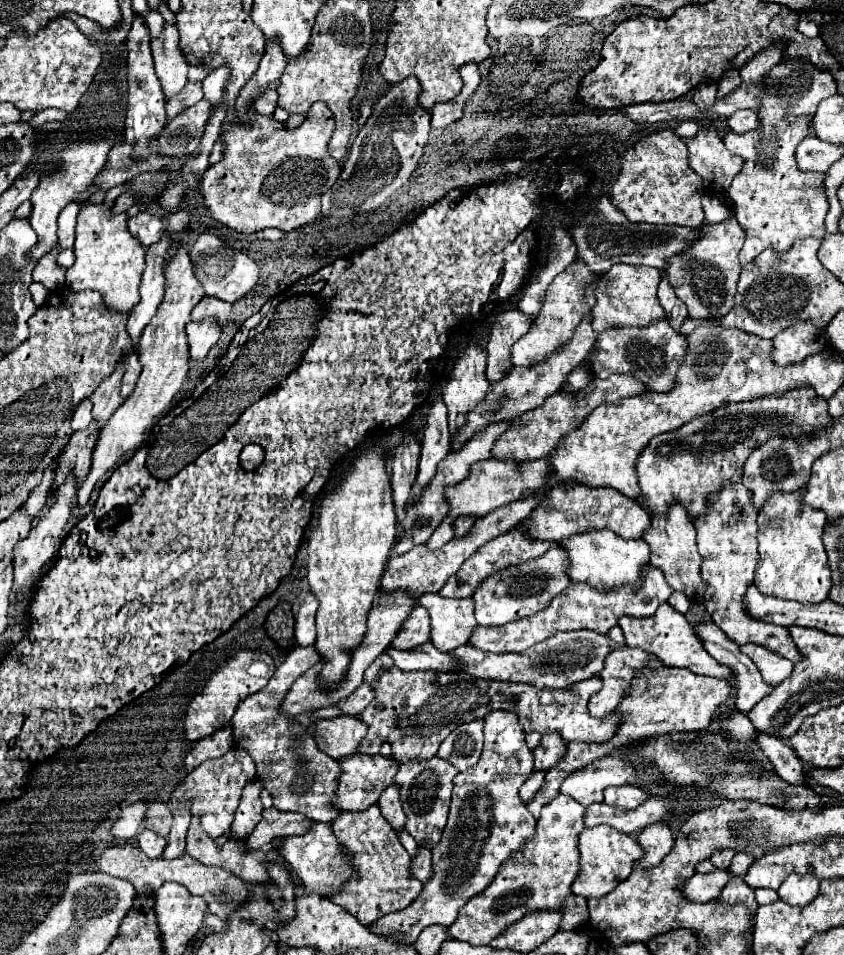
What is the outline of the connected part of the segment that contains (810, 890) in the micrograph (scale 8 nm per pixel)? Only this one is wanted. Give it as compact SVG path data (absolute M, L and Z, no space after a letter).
M791 874L777 890L779 898L791 906L805 906L817 896L817 892L819 880L813 876L799 876L799 874Z

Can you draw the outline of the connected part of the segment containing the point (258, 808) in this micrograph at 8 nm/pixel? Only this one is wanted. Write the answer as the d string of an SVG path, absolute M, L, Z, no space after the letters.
M257 778L249 780L247 788L243 788L241 804L235 812L235 820L233 820L233 826L231 826L231 838L245 840L255 830L255 826L259 824L261 812L263 812L263 806L261 806L261 800L259 800L261 788L263 788L263 784L259 784Z

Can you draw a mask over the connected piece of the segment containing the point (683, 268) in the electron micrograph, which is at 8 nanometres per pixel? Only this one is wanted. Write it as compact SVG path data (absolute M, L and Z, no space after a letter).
M735 216L721 224L707 224L705 230L705 238L701 238L693 248L671 258L665 274L669 276L675 294L687 304L691 318L719 320L735 304L735 286L741 274L737 254L743 244L743 230L739 230Z

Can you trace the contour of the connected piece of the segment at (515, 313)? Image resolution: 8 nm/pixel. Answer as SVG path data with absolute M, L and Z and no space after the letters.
M507 310L497 316L487 344L487 380L491 386L501 382L513 366L511 346L529 332L531 324L519 310Z

